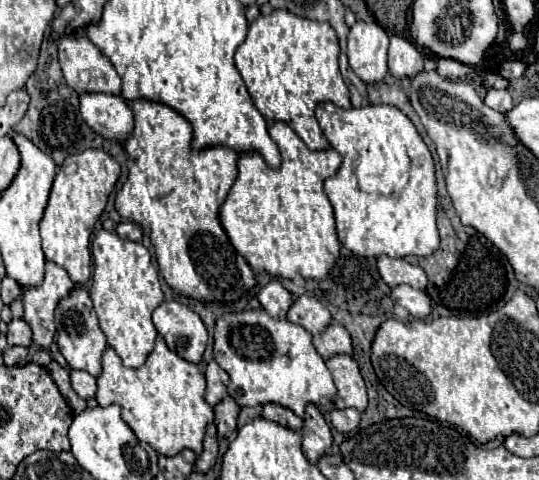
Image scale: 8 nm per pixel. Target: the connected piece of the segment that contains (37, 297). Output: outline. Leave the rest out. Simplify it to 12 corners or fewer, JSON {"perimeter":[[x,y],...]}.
{"perimeter":[[46,262],[40,288],[22,288],[34,344],[54,342],[54,310],[74,288],[68,272]]}

